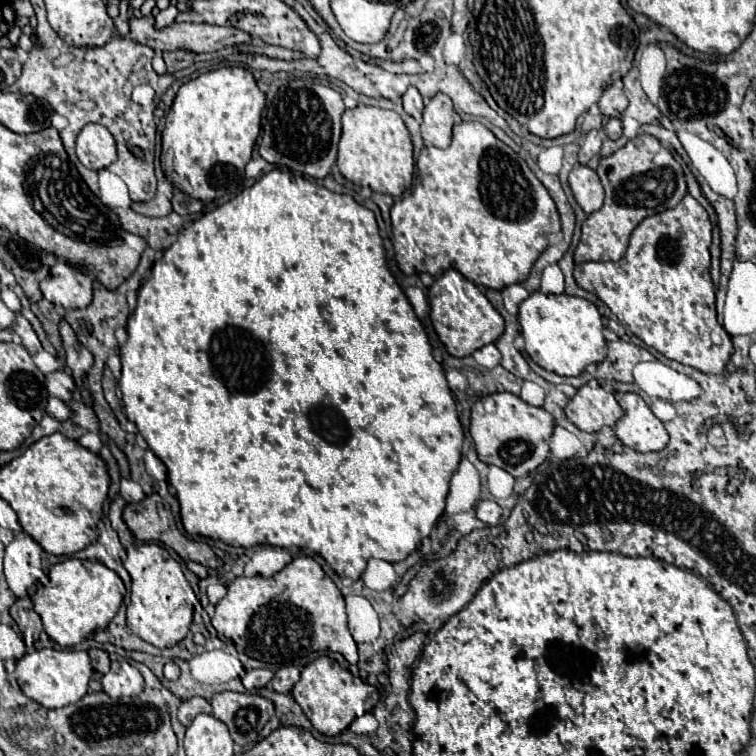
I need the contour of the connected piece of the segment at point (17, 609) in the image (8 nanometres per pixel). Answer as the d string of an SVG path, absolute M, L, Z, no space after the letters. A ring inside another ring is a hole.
M29 596L17 598L15 604L11 606L11 616L13 616L13 620L17 622L17 626L19 626L21 634L23 634L27 650L33 652L35 644L39 642L39 638L43 634L43 626L41 626L39 614L33 610L31 598Z

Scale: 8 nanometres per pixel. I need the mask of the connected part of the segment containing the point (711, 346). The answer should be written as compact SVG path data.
M685 196L675 208L645 218L631 234L629 250L619 262L583 262L575 266L575 282L587 292L597 294L617 316L647 346L661 352L665 358L697 368L703 374L721 374L733 356L733 340L717 322L715 286L709 276L709 246L711 220L705 208L693 198Z

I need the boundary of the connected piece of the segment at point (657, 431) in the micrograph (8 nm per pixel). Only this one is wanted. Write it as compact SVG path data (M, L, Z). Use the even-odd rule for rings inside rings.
M625 392L619 398L619 404L623 408L623 416L615 424L615 434L625 446L637 452L663 450L667 446L669 436L663 422L651 412L641 396Z

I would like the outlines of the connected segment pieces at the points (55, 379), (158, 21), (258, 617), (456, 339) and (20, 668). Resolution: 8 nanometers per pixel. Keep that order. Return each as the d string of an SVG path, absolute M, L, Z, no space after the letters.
M57 370L45 376L45 386L49 390L49 396L55 396L63 402L69 402L73 398L73 390L75 390L75 382L71 378L69 372L65 370Z
M169 6L165 10L161 10L157 16L155 16L155 26L157 28L165 28L169 24L173 24L177 18L177 8L175 6Z
M311 556L293 558L281 572L271 578L265 576L239 576L227 586L227 594L217 602L215 614L211 618L213 628L225 638L233 640L239 652L245 652L249 658L273 664L273 666L289 666L293 660L303 658L311 652L341 652L351 664L357 662L357 644L347 626L345 600L335 582L325 576L323 568Z
M447 270L435 278L433 286L427 292L427 298L431 304L433 328L453 358L471 356L485 344L493 344L503 332L501 314L491 306L491 302L479 292L473 282L469 282L457 270Z
M43 648L33 654L25 654L21 660L17 660L15 668L15 678L25 696L33 698L45 708L63 708L75 704L81 696L85 696L91 676L93 676L93 666L85 650Z

